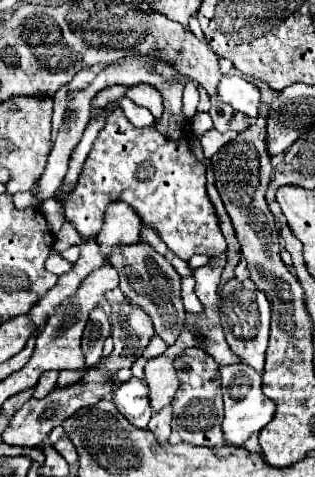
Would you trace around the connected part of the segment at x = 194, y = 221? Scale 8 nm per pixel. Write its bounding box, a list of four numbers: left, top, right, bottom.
[66,110,226,260]

